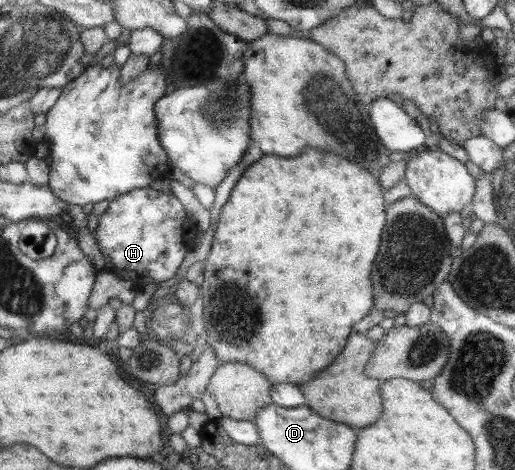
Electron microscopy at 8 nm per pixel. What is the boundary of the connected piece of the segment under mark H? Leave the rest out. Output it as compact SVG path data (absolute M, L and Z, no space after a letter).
M147 186L112 199L93 235L103 260L111 263L108 271L135 285L157 285L175 275L185 254L195 247L197 233L194 222L187 219L182 203L173 194Z

